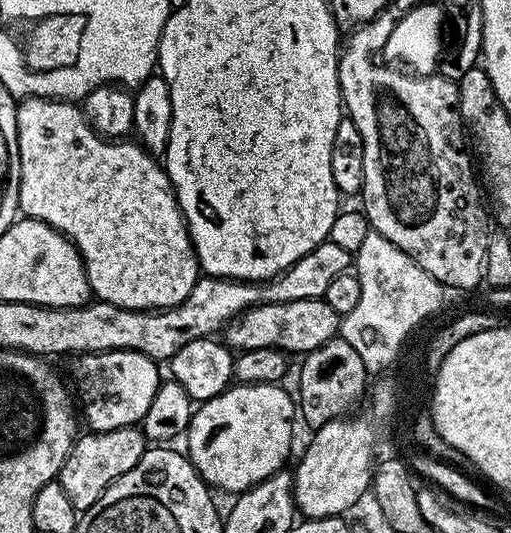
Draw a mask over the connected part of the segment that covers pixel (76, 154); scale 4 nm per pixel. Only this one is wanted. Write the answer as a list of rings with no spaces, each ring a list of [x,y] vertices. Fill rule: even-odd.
[[[42,98],[23,99],[16,107],[16,123],[18,124],[18,156],[20,157],[20,209],[25,218],[40,218],[47,226],[59,230],[76,246],[82,256],[88,289],[99,301],[109,302],[118,308],[127,310],[169,310],[171,306],[180,306],[190,296],[194,284],[201,278],[200,261],[196,259],[196,250],[192,247],[192,238],[188,235],[188,226],[184,223],[184,214],[176,203],[176,195],[172,193],[172,181],[168,179],[167,170],[153,155],[149,154],[139,141],[109,140],[100,137],[89,126],[83,109],[76,102],[45,100]]]

